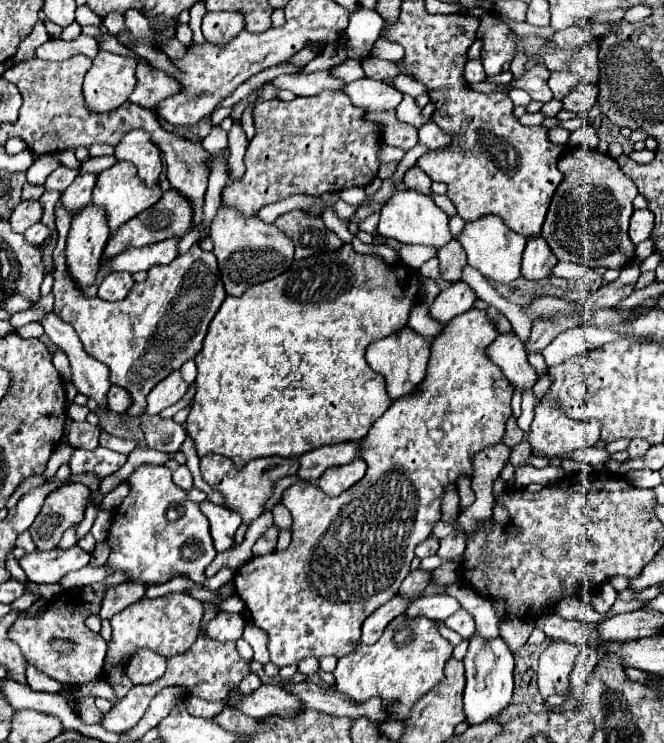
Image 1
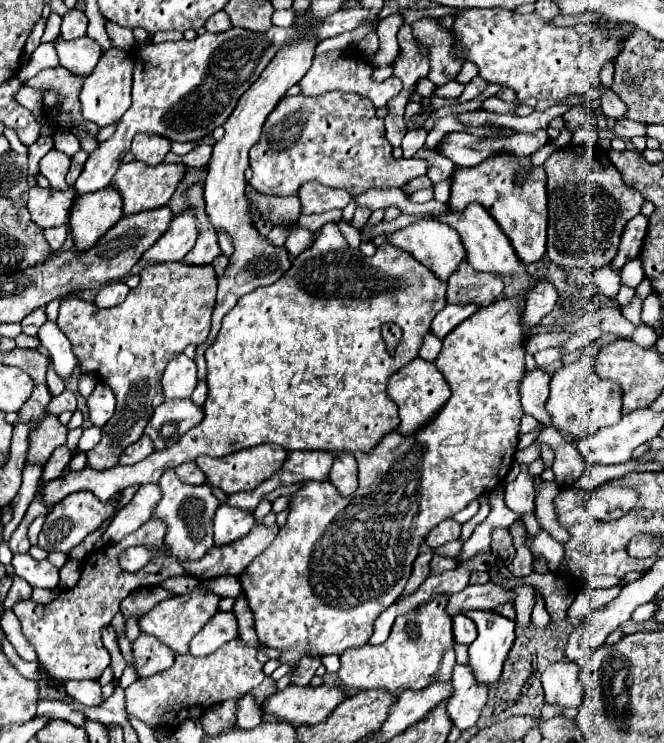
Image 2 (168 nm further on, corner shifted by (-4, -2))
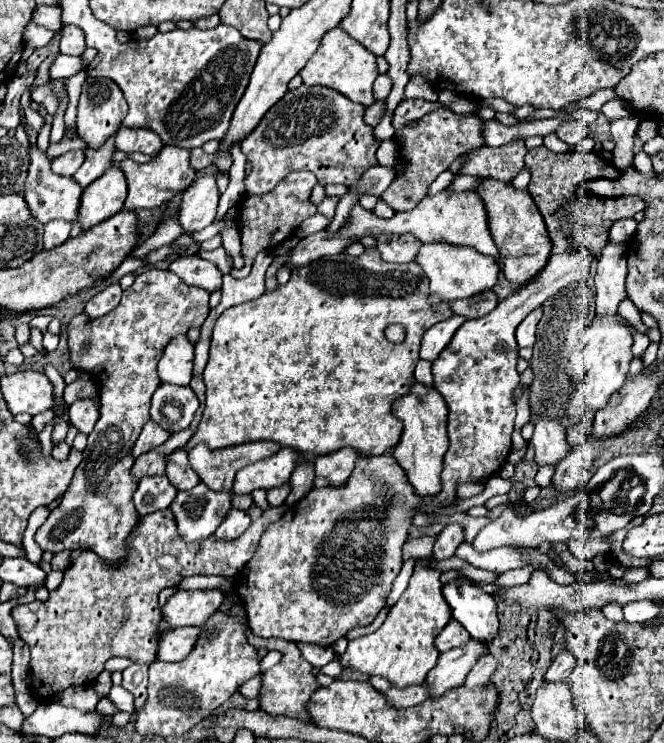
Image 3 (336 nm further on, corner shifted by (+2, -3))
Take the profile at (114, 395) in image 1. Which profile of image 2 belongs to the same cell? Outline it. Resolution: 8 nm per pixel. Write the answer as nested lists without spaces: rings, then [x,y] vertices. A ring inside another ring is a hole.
[[[98,382],[92,396],[88,398],[88,410],[90,410],[90,420],[94,426],[102,428],[116,410],[116,396],[112,392],[112,388],[108,388],[108,384]]]

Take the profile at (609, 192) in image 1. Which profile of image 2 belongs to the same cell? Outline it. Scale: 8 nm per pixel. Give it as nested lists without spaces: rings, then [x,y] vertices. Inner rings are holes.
[[[566,146],[546,162],[548,176],[548,248],[546,256],[564,268],[608,266],[620,244],[620,236],[630,218],[640,214],[642,194],[622,180],[622,174],[598,146]]]

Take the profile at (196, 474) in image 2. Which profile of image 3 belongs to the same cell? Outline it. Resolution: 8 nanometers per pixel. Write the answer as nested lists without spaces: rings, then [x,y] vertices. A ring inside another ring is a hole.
[[[180,449],[170,455],[170,461],[166,465],[166,477],[178,491],[190,491],[192,485],[200,483],[200,477],[192,471],[188,463],[186,451],[180,451]]]

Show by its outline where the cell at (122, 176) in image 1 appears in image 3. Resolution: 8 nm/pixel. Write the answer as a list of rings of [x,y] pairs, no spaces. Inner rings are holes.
[[[166,145],[152,161],[148,163],[136,163],[132,159],[124,159],[120,163],[120,169],[126,175],[128,181],[128,197],[124,203],[126,211],[134,209],[156,209],[168,203],[174,195],[188,189],[188,185],[194,181],[196,171],[190,167],[190,151],[178,149],[174,145]]]

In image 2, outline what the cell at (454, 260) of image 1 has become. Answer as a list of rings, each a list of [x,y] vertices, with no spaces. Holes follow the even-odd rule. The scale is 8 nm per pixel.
[[[462,260],[458,270],[448,278],[448,302],[474,302],[478,306],[488,306],[500,296],[502,288],[504,284],[500,276],[476,272],[474,268],[468,268],[466,260]]]

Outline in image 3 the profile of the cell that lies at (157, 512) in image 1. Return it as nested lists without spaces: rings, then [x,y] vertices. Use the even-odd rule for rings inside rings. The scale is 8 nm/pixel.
[[[200,483],[190,491],[180,491],[170,509],[182,539],[202,541],[218,529],[222,517],[232,509],[232,493],[212,491]]]

